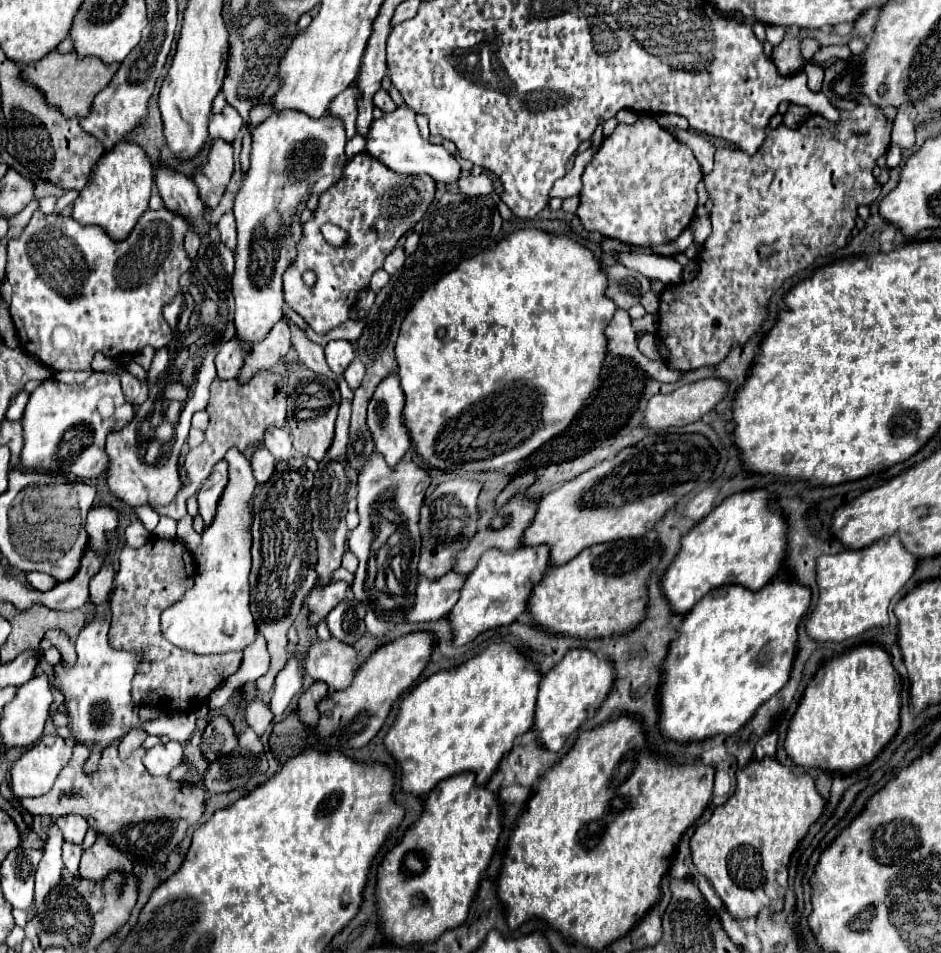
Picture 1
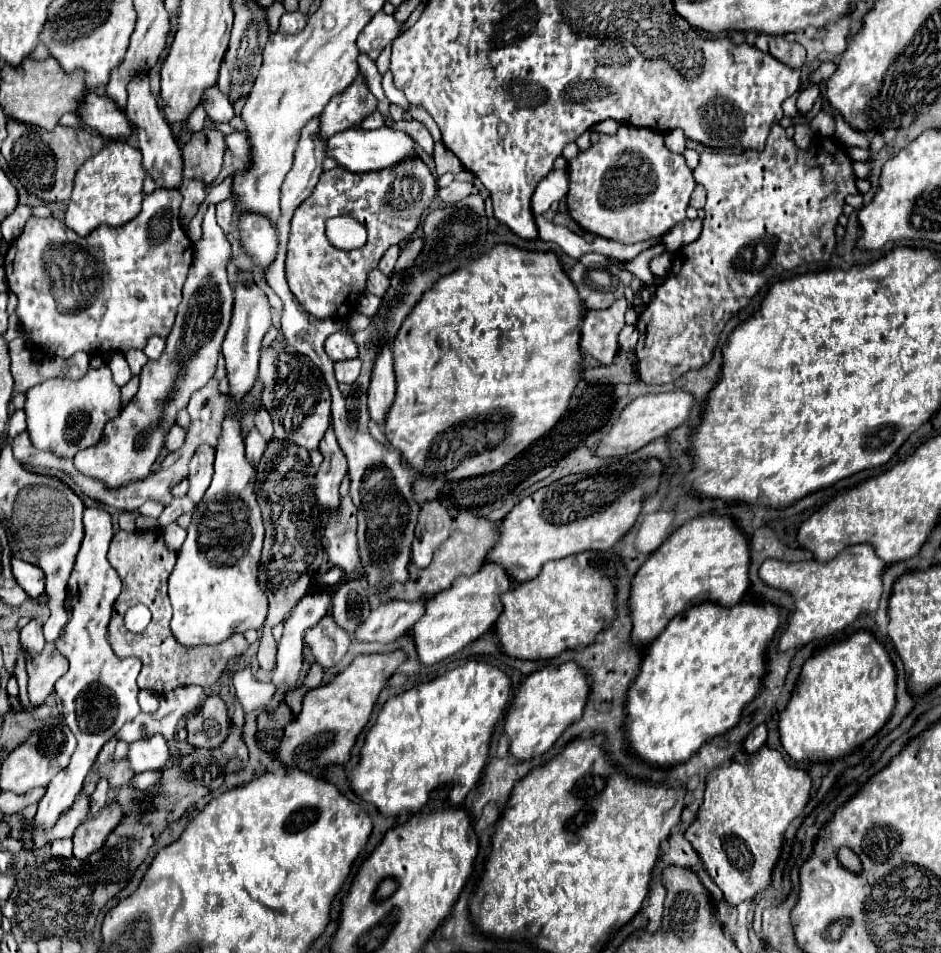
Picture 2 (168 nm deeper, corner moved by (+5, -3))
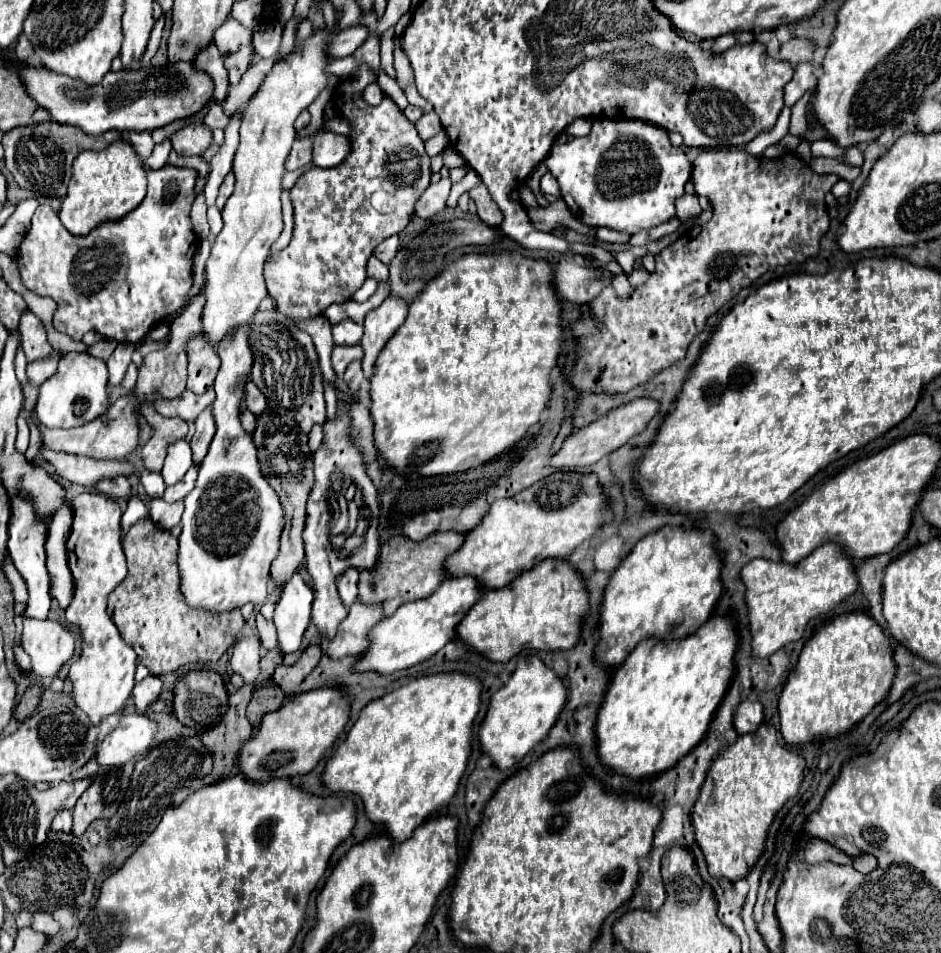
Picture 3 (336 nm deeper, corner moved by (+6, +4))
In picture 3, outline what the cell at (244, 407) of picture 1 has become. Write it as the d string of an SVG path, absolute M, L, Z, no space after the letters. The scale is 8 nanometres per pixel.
M40 446L38 452L40 458L44 458L48 464L52 464L56 468L56 472L66 478L68 482L86 486L90 490L96 488L96 484L100 480L114 480L116 476L124 476L130 478L136 468L130 462L118 460L94 460L94 458L86 458L80 454L66 454L66 452L56 452L56 450L46 450L46 446Z

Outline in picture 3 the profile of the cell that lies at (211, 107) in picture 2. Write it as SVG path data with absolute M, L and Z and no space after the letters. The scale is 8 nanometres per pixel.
M210 44L208 50L200 52L194 66L198 66L198 70L210 74L212 82L214 82L214 94L212 94L212 102L214 104L220 104L226 100L226 92L228 92L228 72L224 68L224 62L222 62L222 54L220 50Z

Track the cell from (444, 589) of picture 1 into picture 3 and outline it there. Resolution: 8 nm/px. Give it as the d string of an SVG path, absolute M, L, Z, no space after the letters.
M354 602L348 610L348 618L340 624L332 640L322 638L320 646L330 658L342 658L348 654L362 654L370 646L370 630L384 618L382 606L370 606Z

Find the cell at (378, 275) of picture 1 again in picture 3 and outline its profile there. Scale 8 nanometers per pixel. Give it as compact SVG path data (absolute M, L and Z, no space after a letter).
M370 258L368 260L368 278L374 278L376 282L384 282L388 280L388 266L384 262L380 262L378 258Z

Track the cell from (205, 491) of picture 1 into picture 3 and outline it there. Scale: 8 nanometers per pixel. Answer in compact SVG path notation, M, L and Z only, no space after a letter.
M206 408L198 418L196 418L196 434L192 436L190 440L190 446L192 446L192 452L194 452L194 464L200 466L202 464L202 458L206 456L206 450L212 442L212 436L214 436L214 418L212 418L212 410Z

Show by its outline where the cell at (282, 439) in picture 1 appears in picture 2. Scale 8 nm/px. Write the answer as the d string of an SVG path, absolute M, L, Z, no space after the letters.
M261 407L255 411L255 427L259 429L259 433L263 433L263 437L267 437L267 441L273 439L273 423L267 409Z

